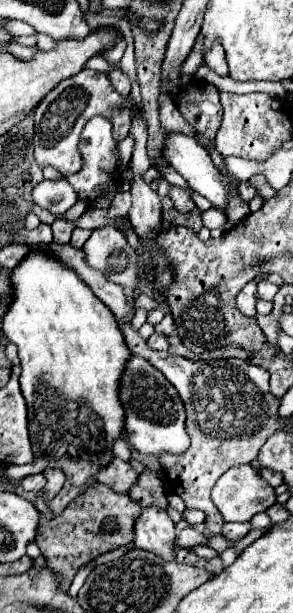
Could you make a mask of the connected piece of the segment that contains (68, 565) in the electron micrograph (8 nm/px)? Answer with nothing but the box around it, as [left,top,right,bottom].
[36,484,142,592]

